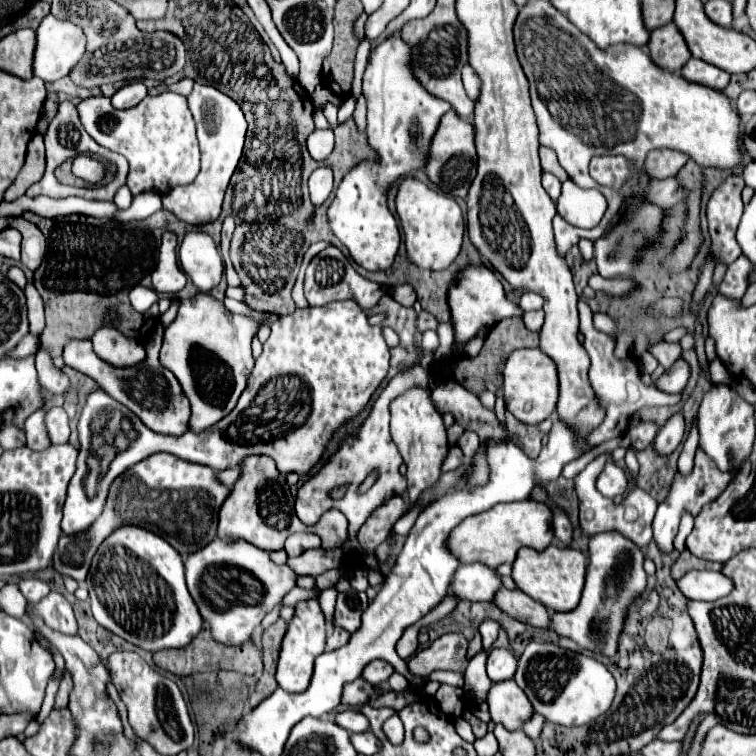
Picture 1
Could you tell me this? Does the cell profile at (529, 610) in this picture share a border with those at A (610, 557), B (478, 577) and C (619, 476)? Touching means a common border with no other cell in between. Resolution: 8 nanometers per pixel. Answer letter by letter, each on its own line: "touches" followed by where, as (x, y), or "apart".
A: touches (549, 618)
B: touches (495, 593)
C: apart

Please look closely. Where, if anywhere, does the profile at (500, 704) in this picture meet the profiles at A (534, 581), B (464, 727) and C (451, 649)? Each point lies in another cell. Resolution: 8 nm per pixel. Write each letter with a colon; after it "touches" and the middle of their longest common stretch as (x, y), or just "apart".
A: apart
B: apart
C: apart

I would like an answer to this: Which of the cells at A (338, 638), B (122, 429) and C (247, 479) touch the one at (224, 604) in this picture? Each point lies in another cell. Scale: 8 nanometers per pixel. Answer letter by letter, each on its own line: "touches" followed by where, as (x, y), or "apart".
A: apart
B: apart
C: touches (246, 540)

